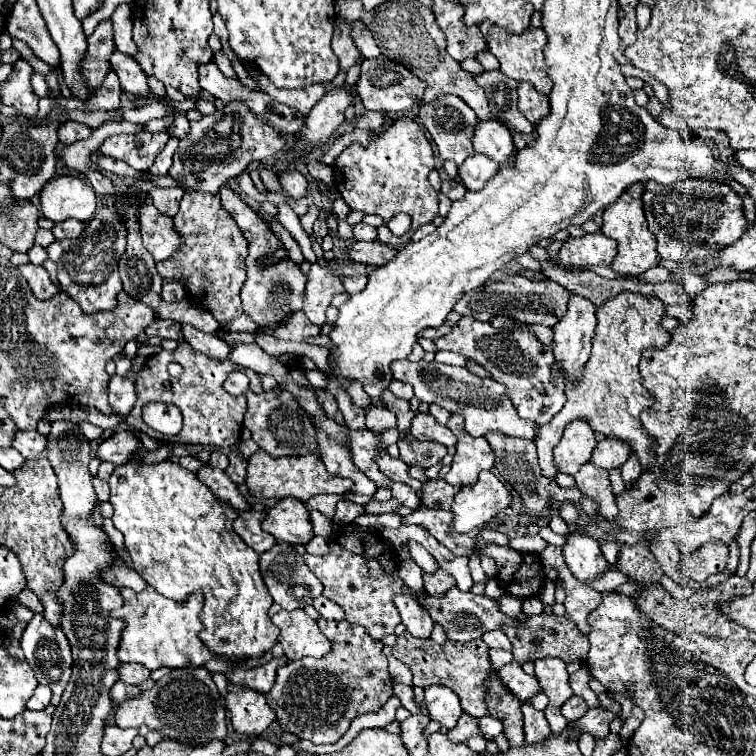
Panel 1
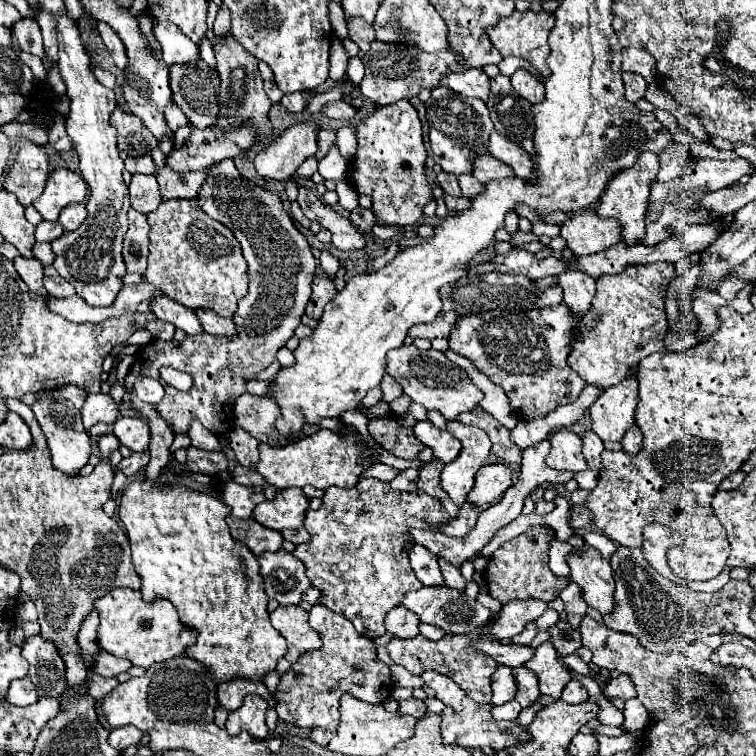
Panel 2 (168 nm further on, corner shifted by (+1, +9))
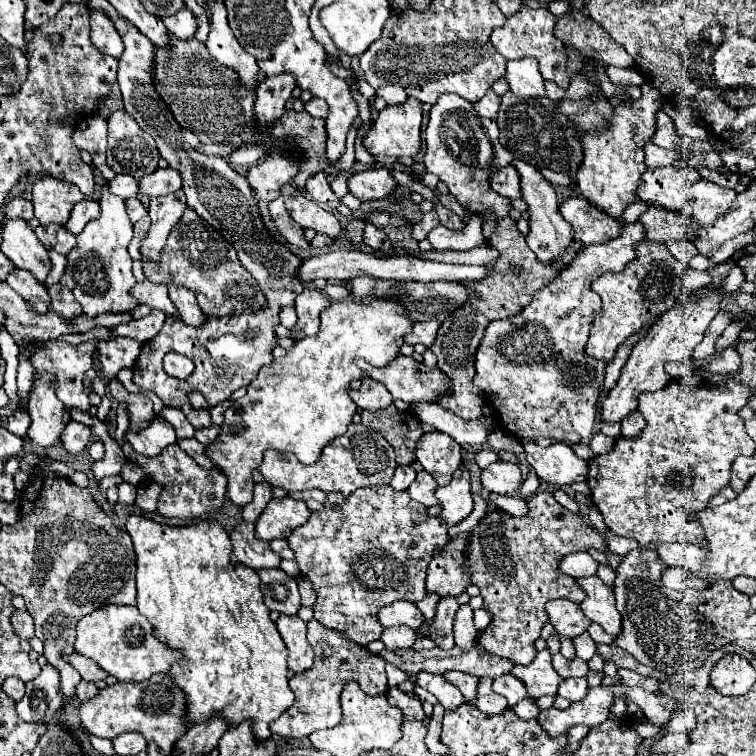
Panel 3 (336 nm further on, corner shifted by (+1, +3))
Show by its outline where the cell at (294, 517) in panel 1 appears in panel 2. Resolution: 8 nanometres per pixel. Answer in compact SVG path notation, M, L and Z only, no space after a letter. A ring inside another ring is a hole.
M290 487L276 493L272 501L264 501L254 509L254 519L268 529L300 529L304 527L308 497L302 489Z

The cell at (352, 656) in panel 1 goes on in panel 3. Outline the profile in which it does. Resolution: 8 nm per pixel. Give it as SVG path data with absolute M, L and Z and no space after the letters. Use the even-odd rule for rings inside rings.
M316 619L308 623L308 643L316 653L314 667L290 679L290 689L294 691L296 701L274 723L270 723L270 729L274 735L308 737L314 731L336 727L342 719L340 693L348 681L358 681L362 691L368 695L380 695L388 691L384 663L382 659L370 655L366 647L350 643L350 639L346 639L342 633L326 629L324 625L318 625Z

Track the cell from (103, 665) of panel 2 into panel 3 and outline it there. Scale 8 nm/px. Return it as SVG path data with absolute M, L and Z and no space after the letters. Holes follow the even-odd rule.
M72 653L72 655L64 655L62 659L66 659L66 661L68 661L68 663L82 675L84 681L94 683L94 681L102 681L102 679L108 677L106 671L102 671L92 659L86 659L86 657L82 657L82 655Z

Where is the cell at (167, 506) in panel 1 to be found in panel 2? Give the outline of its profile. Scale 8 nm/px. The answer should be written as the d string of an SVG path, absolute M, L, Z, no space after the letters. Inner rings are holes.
M134 479L132 483L128 483L128 487L122 491L122 499L120 499L120 507L118 507L118 515L120 515L120 521L124 523L124 529L126 529L126 535L128 535L128 541L130 541L130 547L132 547L132 561L134 561L134 567L138 571L138 575L142 577L142 595L146 601L152 601L154 597L164 597L168 601L174 603L178 615L180 615L180 621L186 625L186 627L192 627L192 629L198 629L198 639L196 643L186 651L188 657L204 663L210 673L212 673L212 679L216 683L220 681L230 681L230 679L236 679L236 677L244 677L244 679L264 679L264 673L274 669L276 667L276 661L280 657L284 657L286 653L286 639L278 633L278 629L274 629L270 625L270 619L268 619L268 611L266 611L266 603L268 603L268 595L264 591L264 581L262 581L262 575L260 575L260 565L258 565L258 559L254 557L254 553L250 553L250 549L246 549L244 545L238 545L238 541L234 541L230 537L230 529L226 525L226 515L230 513L230 509L216 497L212 495L206 495L206 493L200 493L200 491L194 491L182 483L162 483L158 479Z

